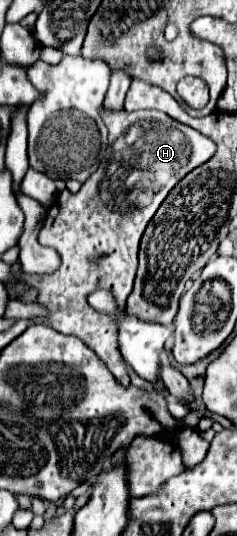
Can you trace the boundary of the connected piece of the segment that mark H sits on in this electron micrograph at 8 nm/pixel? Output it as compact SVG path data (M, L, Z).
M101 107L99 113L109 129L109 145L103 149L97 171L89 175L77 193L63 189L57 195L59 209L47 211L39 231L39 243L55 249L61 265L49 275L21 273L21 277L39 289L37 303L43 303L49 311L45 321L35 319L35 323L47 323L59 333L79 337L107 363L123 385L129 385L129 375L121 363L115 339L115 323L107 315L99 315L85 297L95 287L111 287L119 307L125 307L125 299L133 289L139 241L147 223L167 193L189 171L215 155L215 141L157 109L127 113L125 109L107 111Z

